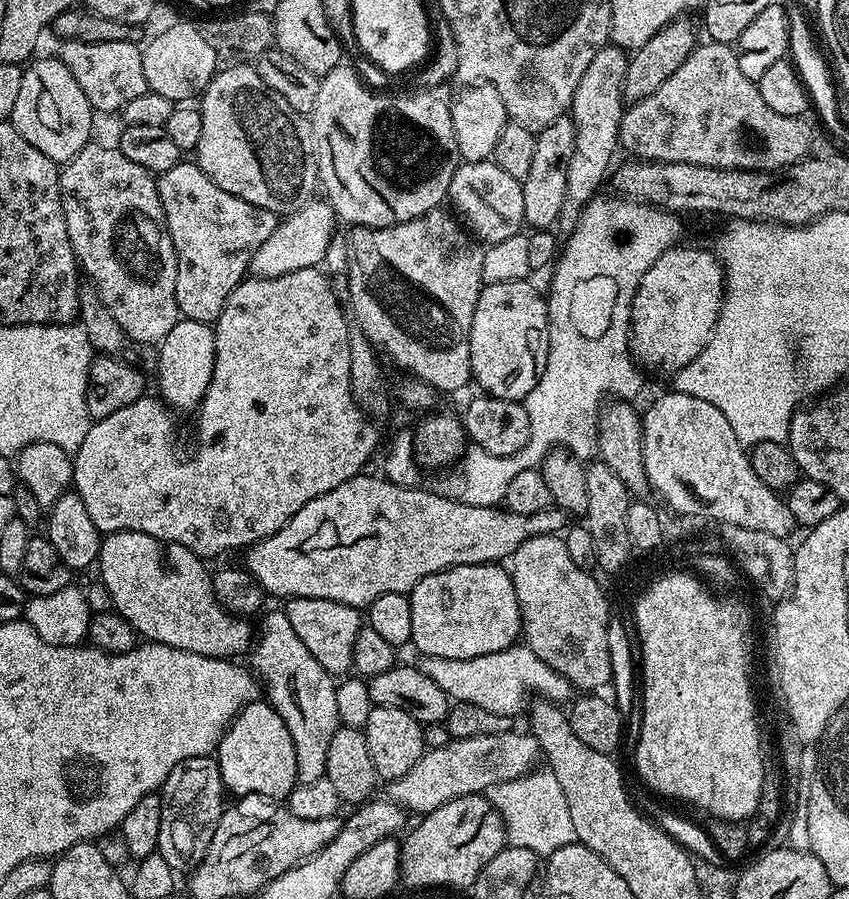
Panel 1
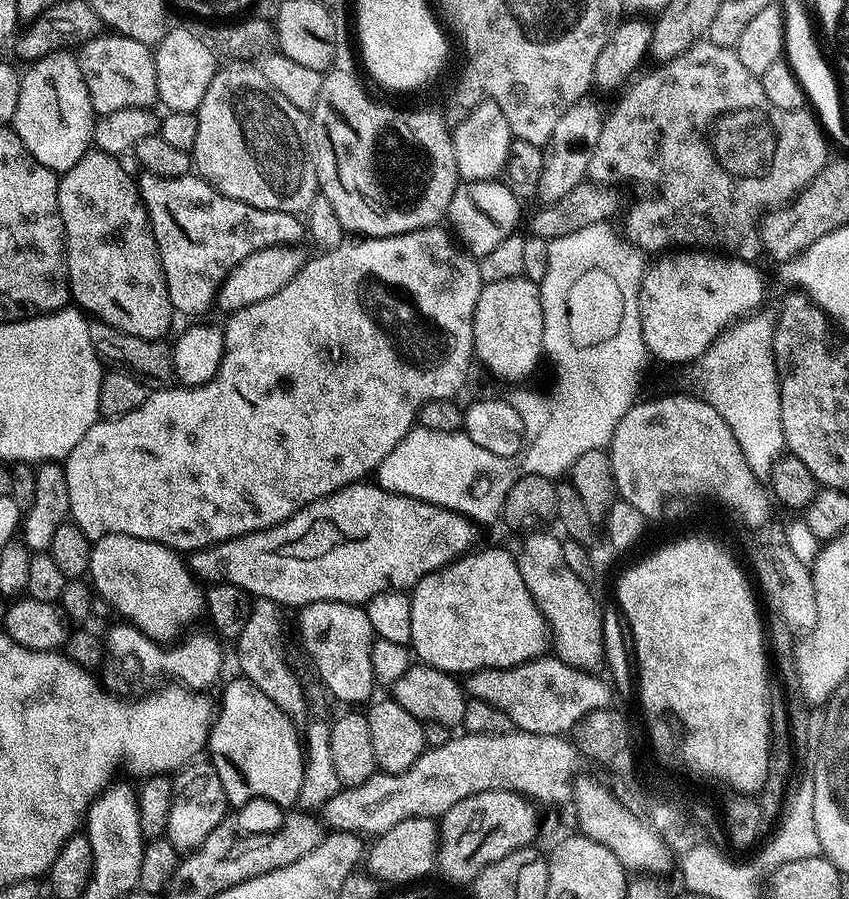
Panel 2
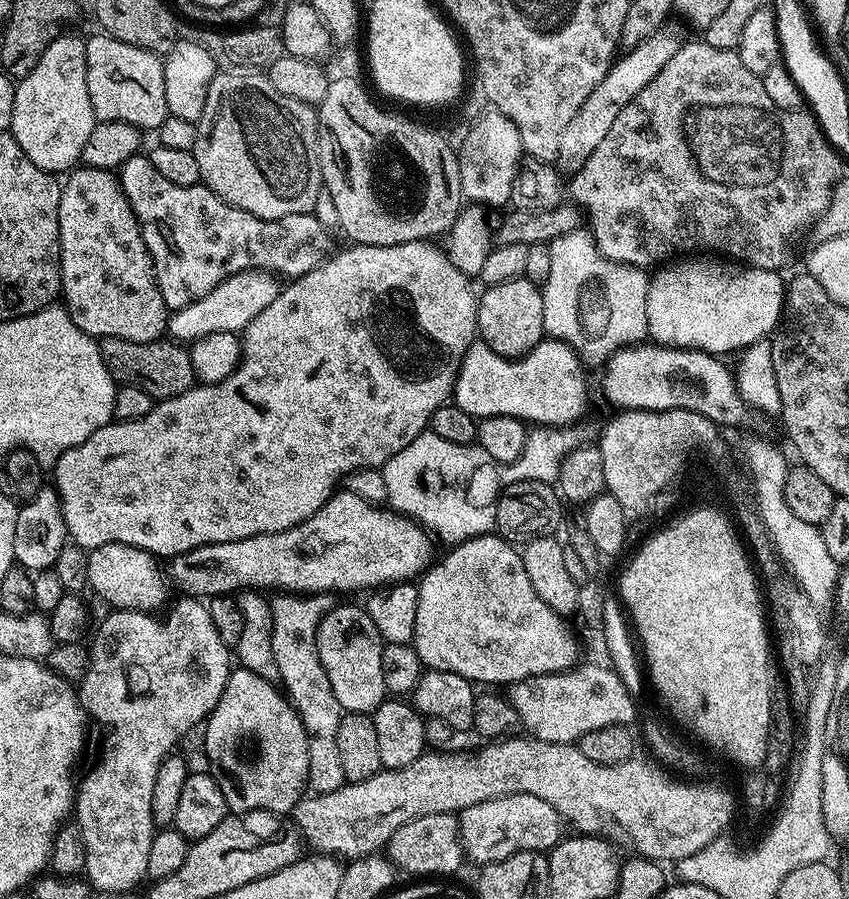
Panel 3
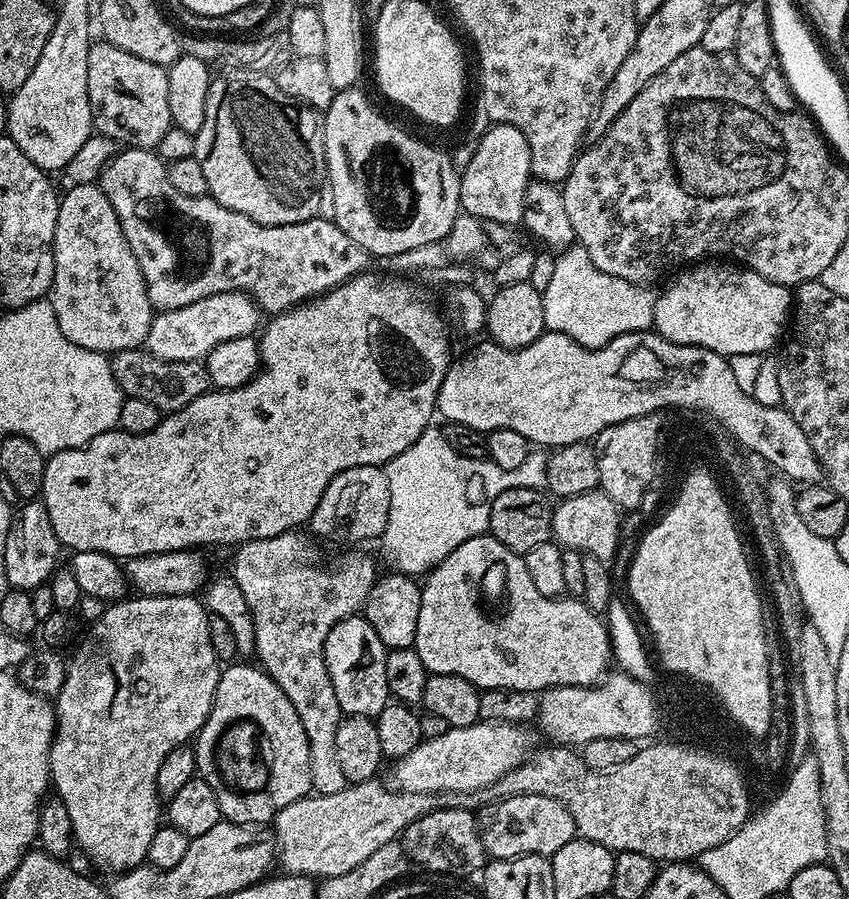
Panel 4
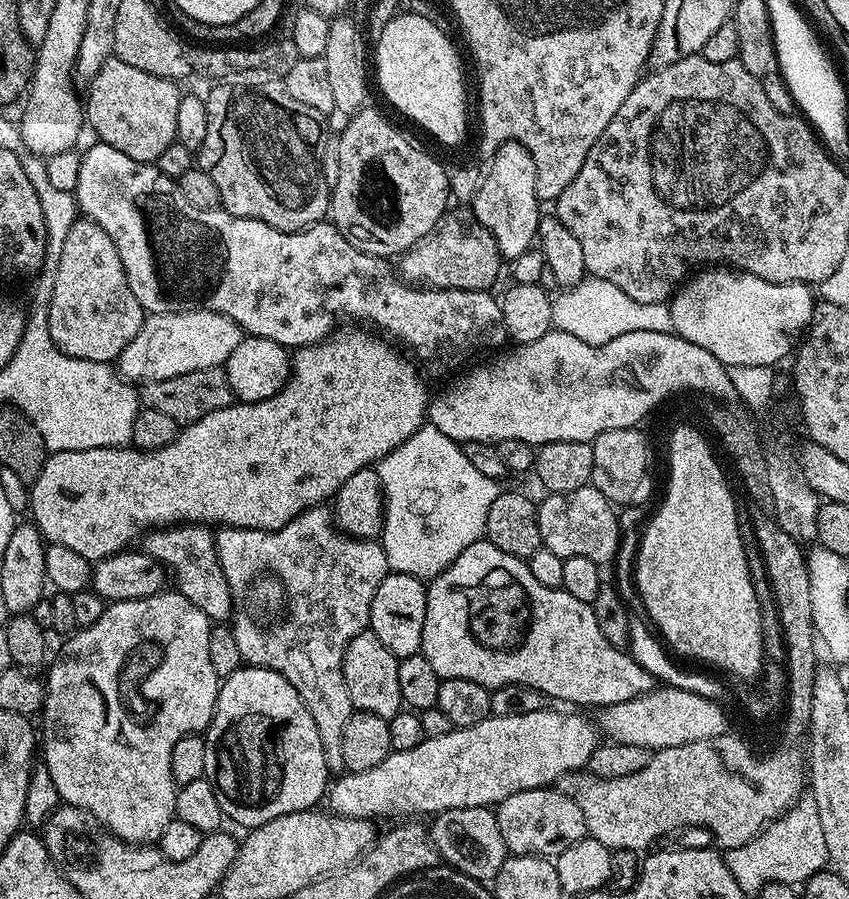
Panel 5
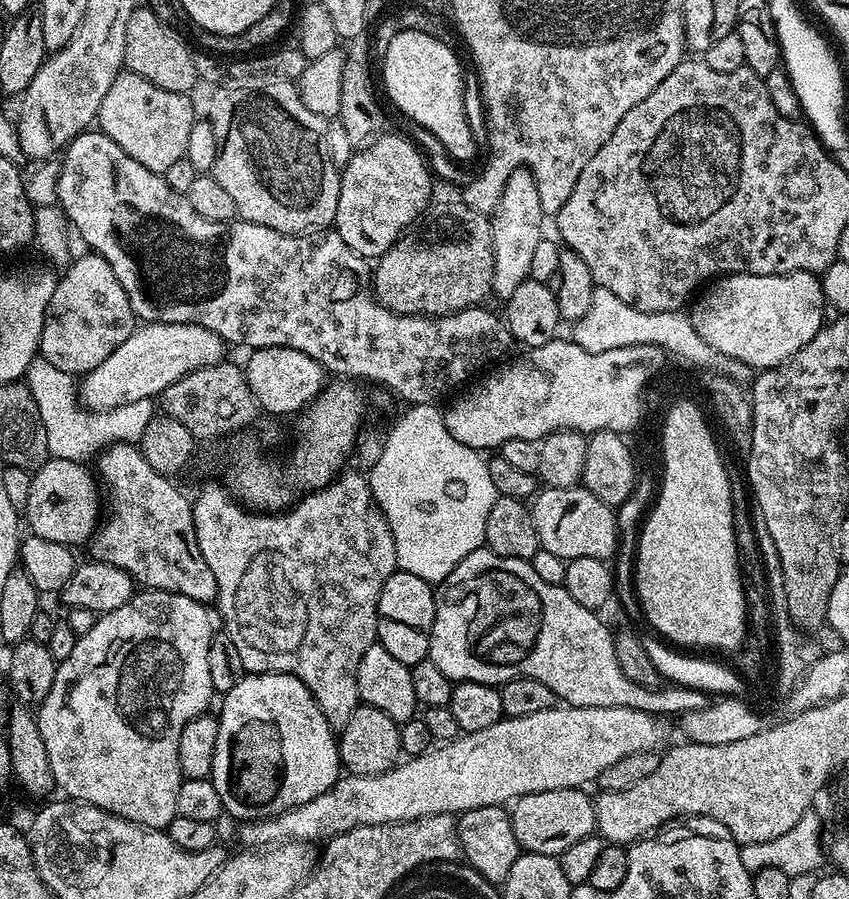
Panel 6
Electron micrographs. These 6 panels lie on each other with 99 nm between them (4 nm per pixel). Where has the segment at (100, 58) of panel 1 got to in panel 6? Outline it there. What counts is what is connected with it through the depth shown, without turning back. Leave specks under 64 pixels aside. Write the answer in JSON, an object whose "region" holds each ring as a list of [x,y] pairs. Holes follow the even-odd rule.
{"region":[[[127,70],[121,71],[114,78],[98,117],[99,131],[109,136],[134,162],[142,162],[146,170],[163,173],[174,166],[174,162],[186,157],[186,142],[190,139],[190,130],[196,125],[198,113],[192,105],[191,95],[182,92],[171,92],[146,82],[138,74]]]}

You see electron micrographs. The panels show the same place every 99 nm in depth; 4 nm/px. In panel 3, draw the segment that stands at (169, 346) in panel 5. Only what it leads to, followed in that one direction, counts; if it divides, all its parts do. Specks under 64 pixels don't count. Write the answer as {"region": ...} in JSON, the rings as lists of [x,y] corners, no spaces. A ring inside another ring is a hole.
{"region":[[[247,268],[214,286],[206,298],[198,298],[198,302],[190,306],[175,309],[168,318],[167,335],[176,342],[191,342],[215,332],[243,333],[244,327],[258,318],[258,314],[262,314],[262,310],[266,310],[274,298],[278,298],[281,287],[281,281],[272,272],[262,268]]]}

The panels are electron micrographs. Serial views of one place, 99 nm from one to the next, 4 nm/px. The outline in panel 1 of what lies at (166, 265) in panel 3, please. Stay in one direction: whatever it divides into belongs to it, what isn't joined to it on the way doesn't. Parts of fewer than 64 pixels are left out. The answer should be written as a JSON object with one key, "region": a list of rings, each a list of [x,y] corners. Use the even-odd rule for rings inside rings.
{"region":[[[181,162],[159,173],[156,185],[176,251],[178,310],[185,320],[215,325],[232,291],[249,275],[254,250],[274,234],[277,213],[226,194],[195,162]]]}

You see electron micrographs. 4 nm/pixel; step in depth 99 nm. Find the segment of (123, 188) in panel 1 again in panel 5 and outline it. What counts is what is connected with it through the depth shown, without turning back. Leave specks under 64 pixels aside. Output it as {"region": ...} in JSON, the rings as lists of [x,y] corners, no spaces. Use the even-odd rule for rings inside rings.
{"region":[[[77,218],[63,243],[62,256],[58,260],[57,273],[55,275],[54,294],[51,295],[48,306],[48,329],[50,338],[70,358],[86,358],[90,362],[102,362],[107,364],[115,361],[130,346],[134,334],[144,324],[144,307],[134,298],[134,294],[128,285],[126,270],[122,266],[122,258],[118,258],[118,250],[94,221],[87,218]]]}

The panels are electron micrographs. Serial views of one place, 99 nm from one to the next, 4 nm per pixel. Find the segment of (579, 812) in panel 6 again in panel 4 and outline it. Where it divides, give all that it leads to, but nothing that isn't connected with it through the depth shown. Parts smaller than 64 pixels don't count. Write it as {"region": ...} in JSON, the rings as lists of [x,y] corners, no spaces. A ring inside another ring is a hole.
{"region":[[[538,794],[493,799],[479,809],[478,823],[480,836],[484,840],[484,849],[493,860],[515,856],[550,858],[555,852],[562,850],[566,842],[577,839],[578,836],[574,818],[570,818],[570,810],[566,810],[562,802],[554,802],[554,798]]]}

